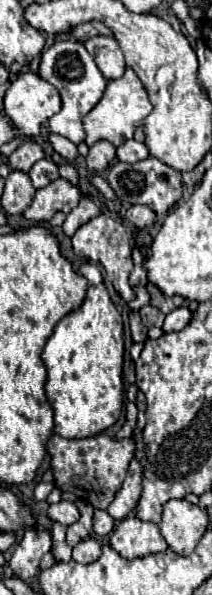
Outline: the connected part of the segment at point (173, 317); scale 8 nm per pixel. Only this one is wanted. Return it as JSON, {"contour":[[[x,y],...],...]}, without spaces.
{"contour":[[[179,307],[175,311],[171,311],[167,317],[165,317],[165,323],[163,323],[163,331],[165,333],[171,333],[171,331],[181,331],[187,323],[191,321],[191,311],[187,307]]]}

